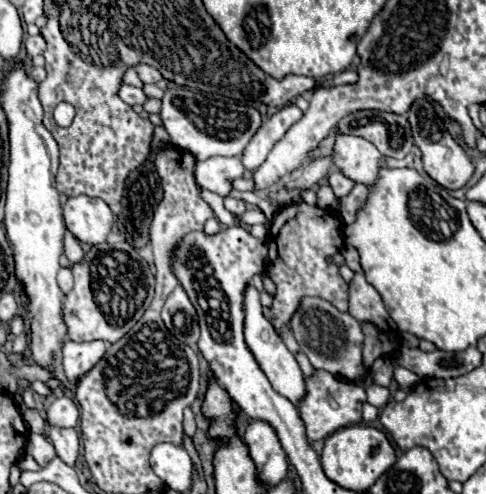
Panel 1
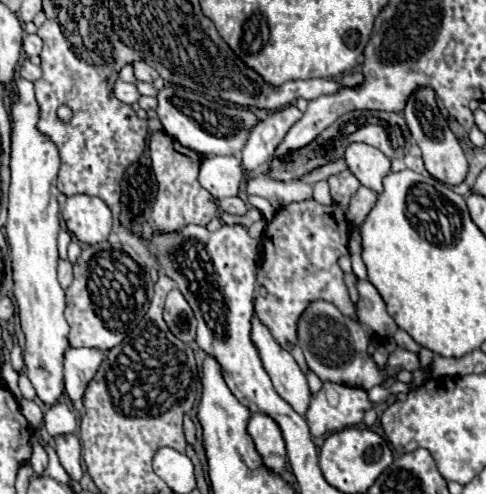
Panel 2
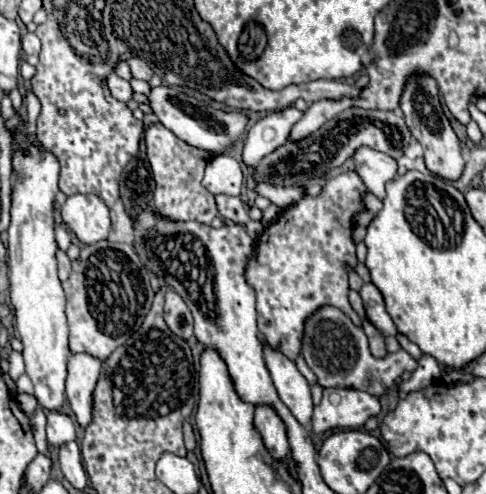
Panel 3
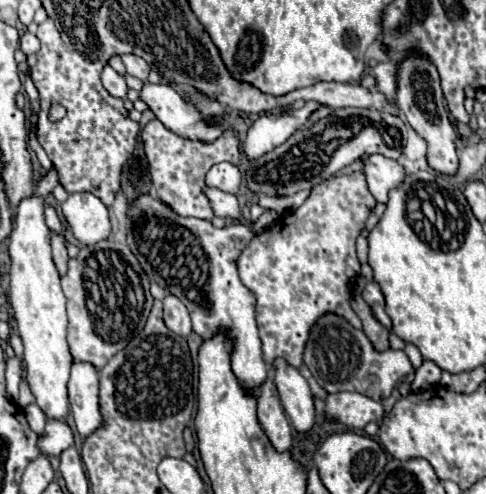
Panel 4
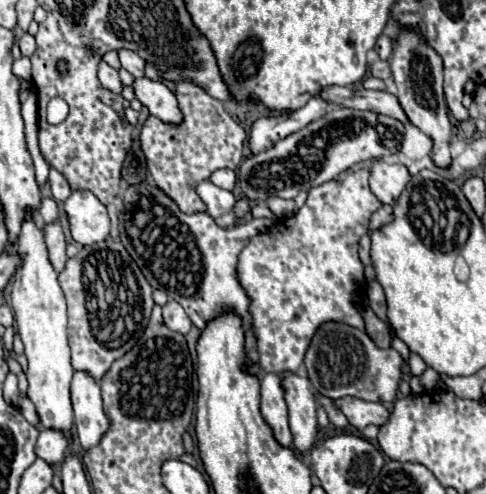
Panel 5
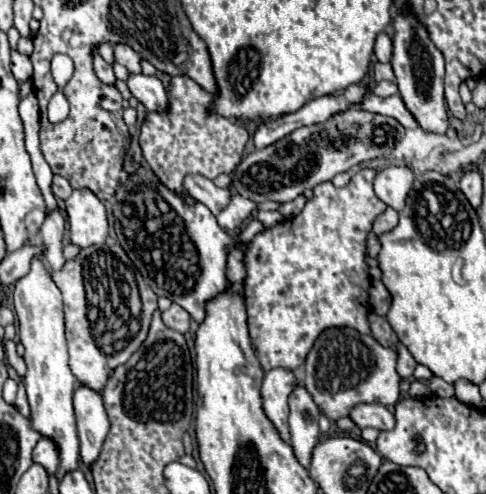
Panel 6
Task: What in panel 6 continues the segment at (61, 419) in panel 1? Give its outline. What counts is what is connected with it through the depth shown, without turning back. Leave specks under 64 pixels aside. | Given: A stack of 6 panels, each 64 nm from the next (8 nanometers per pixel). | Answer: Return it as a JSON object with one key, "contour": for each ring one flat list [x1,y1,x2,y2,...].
{"contour":[[40,438,36,448,34,448,34,454,32,454,32,460,36,464,40,464,48,476,52,476,58,468,58,456,56,456,56,444,52,444,52,440,44,440]]}

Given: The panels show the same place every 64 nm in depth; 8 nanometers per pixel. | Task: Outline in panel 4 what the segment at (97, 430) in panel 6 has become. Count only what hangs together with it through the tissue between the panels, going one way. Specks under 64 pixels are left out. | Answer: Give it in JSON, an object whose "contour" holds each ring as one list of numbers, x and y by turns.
{"contour":[[74,364,70,382,68,382,68,398,72,406,72,416,82,438,92,436,102,424,100,414,100,396,98,396,98,372,90,364]]}

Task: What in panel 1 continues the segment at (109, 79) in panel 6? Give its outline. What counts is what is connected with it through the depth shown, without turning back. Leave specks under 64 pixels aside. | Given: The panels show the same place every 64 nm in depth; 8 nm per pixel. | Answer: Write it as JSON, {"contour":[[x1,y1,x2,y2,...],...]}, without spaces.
{"contour":[[122,84,122,86,120,86,118,96,120,96,126,104,130,104,130,106,134,106,134,104,144,104,144,102,146,102,144,92,142,92,140,88,136,88,136,86,128,86,128,84]]}

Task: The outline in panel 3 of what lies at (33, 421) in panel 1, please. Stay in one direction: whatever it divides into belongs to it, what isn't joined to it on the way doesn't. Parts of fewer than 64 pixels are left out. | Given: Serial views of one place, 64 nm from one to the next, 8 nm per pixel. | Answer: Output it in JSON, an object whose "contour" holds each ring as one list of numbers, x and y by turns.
{"contour":[[24,392,18,394,18,404,20,404,20,408,22,408,22,412,24,412,26,416,30,416,30,414,36,410,36,406,38,406,36,398,34,398,32,394,24,394]]}

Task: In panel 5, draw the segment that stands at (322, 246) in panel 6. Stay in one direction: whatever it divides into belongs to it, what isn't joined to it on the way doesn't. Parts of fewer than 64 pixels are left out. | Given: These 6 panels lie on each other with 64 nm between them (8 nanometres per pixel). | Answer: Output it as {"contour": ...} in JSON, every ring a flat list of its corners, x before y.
{"contour":[[358,170,342,176,342,180,324,182,308,192,306,204,298,210,298,214,290,218,278,220,270,230,258,234,248,246,240,252,238,260,238,280,250,298,250,316,252,316,252,332,256,336,260,368,264,372,296,372,304,354,310,346,316,330,326,322,344,322,358,330,364,330,364,318,358,310,362,304,362,288,364,266,358,258,358,244,364,234,368,234,370,216,382,206,380,200,372,194,368,186,370,172]]}

